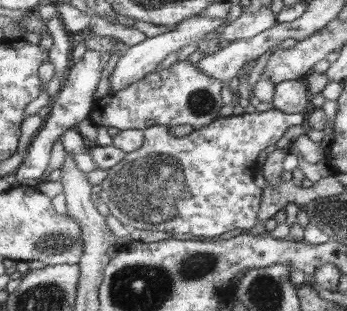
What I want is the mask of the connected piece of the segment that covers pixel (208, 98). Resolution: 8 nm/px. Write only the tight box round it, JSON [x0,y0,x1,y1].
[89,58,222,130]

